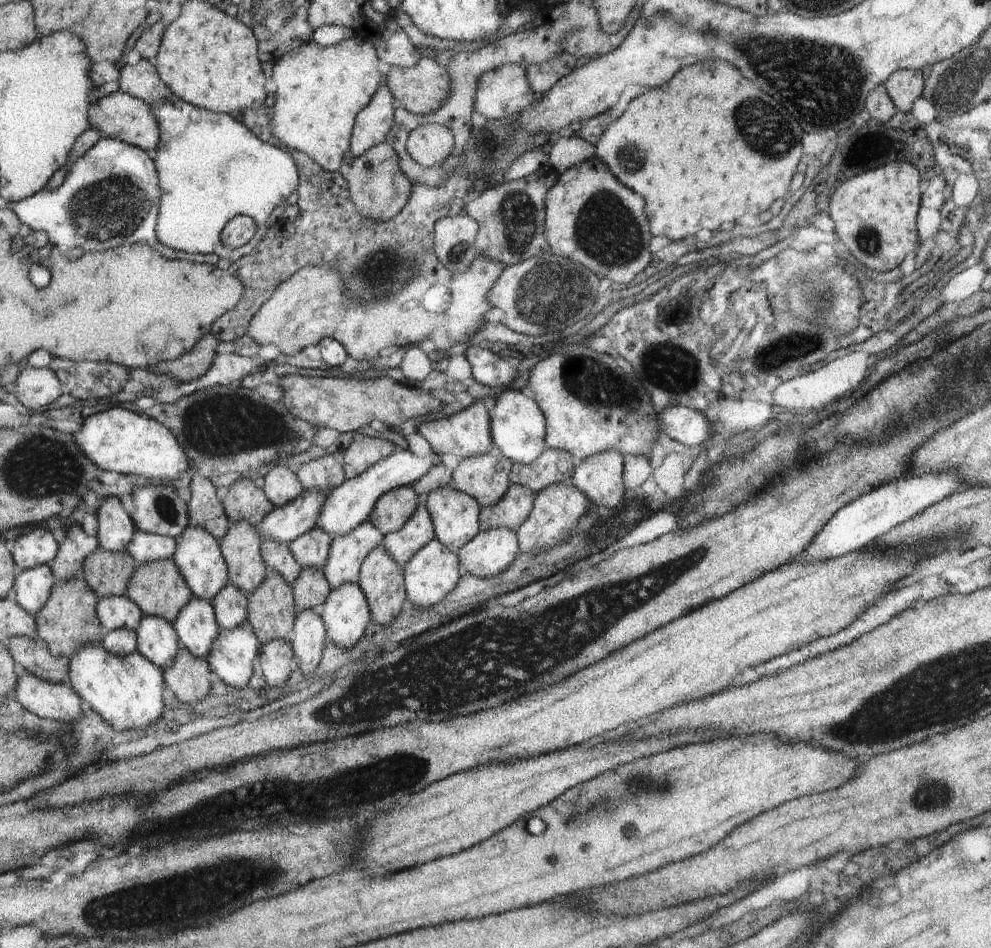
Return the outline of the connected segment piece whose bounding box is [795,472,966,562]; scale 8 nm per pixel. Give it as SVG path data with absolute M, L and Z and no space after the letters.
M938 472L938 474L924 474L924 476L900 477L890 484L882 484L874 488L868 494L862 494L848 506L839 508L838 512L830 518L824 528L812 540L808 548L796 556L795 560L808 560L808 562L820 562L844 556L866 547L878 536L886 534L891 528L914 518L928 506L940 502L946 496L956 493L965 487L966 484L960 480L958 472Z

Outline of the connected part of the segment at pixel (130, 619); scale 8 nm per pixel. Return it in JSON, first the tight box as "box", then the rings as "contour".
{"box":[96,594,144,632],"contour":[[[124,594],[100,597],[96,610],[105,631],[128,628],[136,632],[144,615],[139,606]]]}

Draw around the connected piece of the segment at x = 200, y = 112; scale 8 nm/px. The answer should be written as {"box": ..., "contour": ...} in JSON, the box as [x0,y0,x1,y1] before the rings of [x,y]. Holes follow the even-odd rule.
{"box":[151,95,298,264],"contour":[[[176,95],[158,106],[152,105],[152,114],[158,122],[160,140],[151,155],[162,193],[156,218],[156,238],[168,248],[191,254],[214,253],[218,258],[226,258],[234,264],[262,242],[269,227],[267,220],[270,214],[278,206],[286,206],[288,196],[297,189],[298,171],[292,155],[283,147],[266,144],[231,115],[194,106]],[[236,214],[253,218],[256,233],[250,242],[233,250],[222,244],[220,234]]]}

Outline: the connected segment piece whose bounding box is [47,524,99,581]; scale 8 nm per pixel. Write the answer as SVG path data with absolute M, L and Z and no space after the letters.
M78 524L65 525L66 539L58 546L56 558L47 565L56 581L81 576L82 562L99 547L95 536L88 536Z

